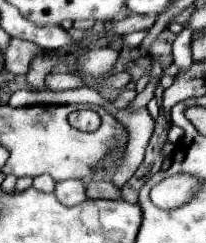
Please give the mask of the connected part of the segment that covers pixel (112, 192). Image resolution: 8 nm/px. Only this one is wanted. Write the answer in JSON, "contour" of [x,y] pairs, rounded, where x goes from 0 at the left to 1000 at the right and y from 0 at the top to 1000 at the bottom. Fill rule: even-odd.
{"contour":[[[432,745],[422,753],[422,811],[432,819],[587,819],[587,778],[558,770],[539,745]]]}

